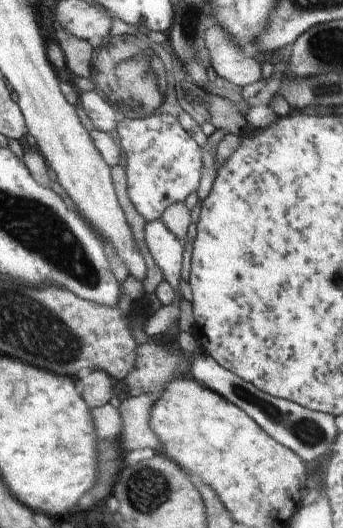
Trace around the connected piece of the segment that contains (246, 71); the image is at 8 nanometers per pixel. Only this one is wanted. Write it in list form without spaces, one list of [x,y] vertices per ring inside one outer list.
[[[218,23],[208,27],[204,36],[206,49],[218,76],[234,85],[245,87],[262,79],[262,67],[254,58],[248,58],[234,37]]]

